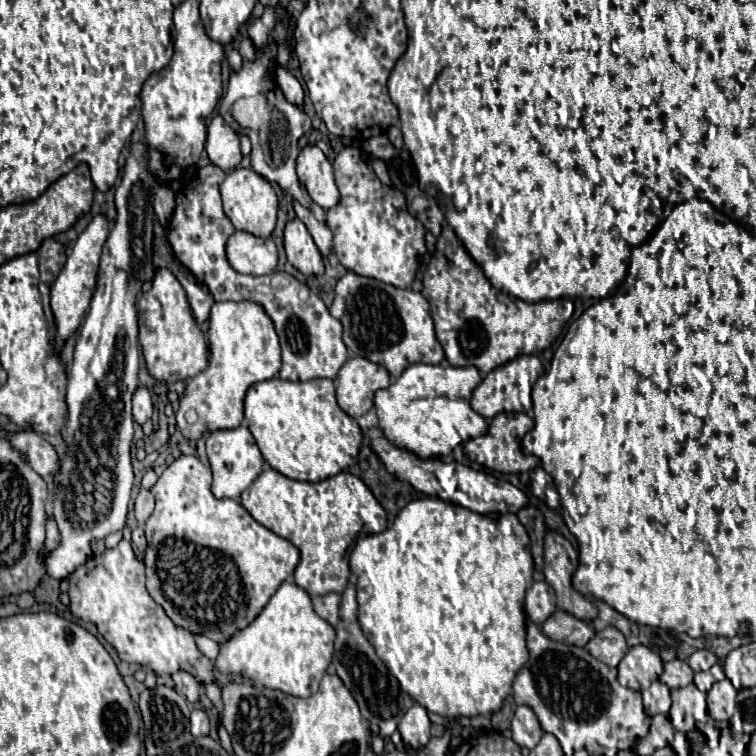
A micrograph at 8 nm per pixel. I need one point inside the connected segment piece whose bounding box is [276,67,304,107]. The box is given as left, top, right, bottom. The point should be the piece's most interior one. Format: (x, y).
(290, 86)

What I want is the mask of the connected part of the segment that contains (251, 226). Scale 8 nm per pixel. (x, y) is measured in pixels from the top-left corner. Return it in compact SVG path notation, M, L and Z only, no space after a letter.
M234 169L220 185L222 193L222 203L224 203L224 213L232 221L232 225L238 231L252 233L256 237L270 237L276 225L276 211L278 211L278 199L272 189L272 185L256 175L252 169Z

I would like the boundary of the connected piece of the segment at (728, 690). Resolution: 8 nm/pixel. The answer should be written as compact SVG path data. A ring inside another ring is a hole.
M727 678L712 685L706 694L708 715L715 721L728 721L738 708L737 690Z

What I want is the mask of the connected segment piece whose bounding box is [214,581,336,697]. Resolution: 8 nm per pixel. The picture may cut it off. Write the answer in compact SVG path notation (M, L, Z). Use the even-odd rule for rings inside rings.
M284 581L264 611L240 631L240 635L220 645L220 655L214 665L224 673L240 673L248 679L256 679L268 689L278 689L294 697L310 697L318 691L332 663L334 637L334 627L312 609L310 595L296 583Z

